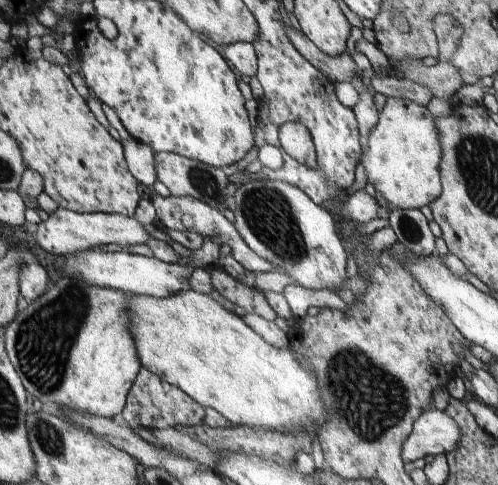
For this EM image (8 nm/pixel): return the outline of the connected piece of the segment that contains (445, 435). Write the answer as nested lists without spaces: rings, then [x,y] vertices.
[[[424,410],[424,414],[414,424],[414,430],[408,440],[404,440],[402,458],[404,464],[451,452],[458,446],[460,430],[458,424],[442,410]]]

